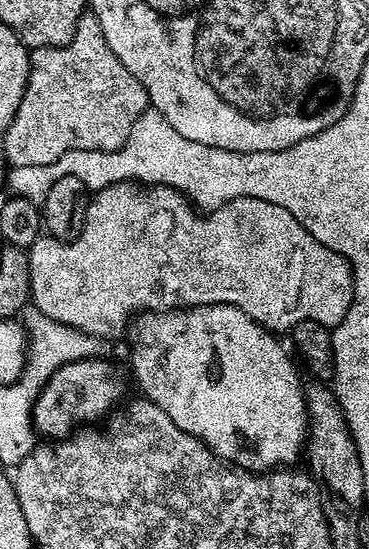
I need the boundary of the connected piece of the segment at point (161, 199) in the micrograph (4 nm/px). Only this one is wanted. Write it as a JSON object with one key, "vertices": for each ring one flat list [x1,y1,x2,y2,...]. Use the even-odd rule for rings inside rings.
{"vertices":[[114,181,108,187,95,192,89,198,86,209,86,221,82,225,82,233,77,239,61,242,52,238,51,235,41,234,39,239,32,242,27,248,28,260,30,261,30,303,37,311,41,311,46,317,50,317,61,328,73,327,73,332,83,335,93,335,96,339,107,341,116,339,125,334,130,326,130,320,137,313,145,311,175,311,185,307,201,307,202,305,234,305,242,309,255,323,260,323,265,329,273,333,291,332,298,321,314,321,326,328,337,327,346,317,346,313,352,304,352,266,334,249,322,245,322,241,314,241,310,233,298,220,291,215,282,205,274,205,270,201,262,201,258,197,238,197,229,203,223,203,216,211,201,213,193,204,189,203,187,197,176,191,173,187,158,187,155,185,137,185,131,181]]}

